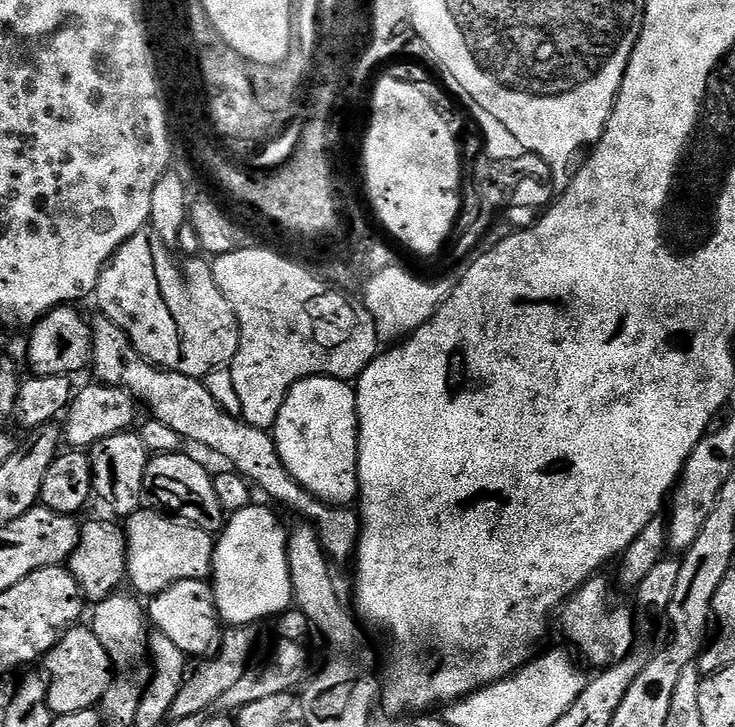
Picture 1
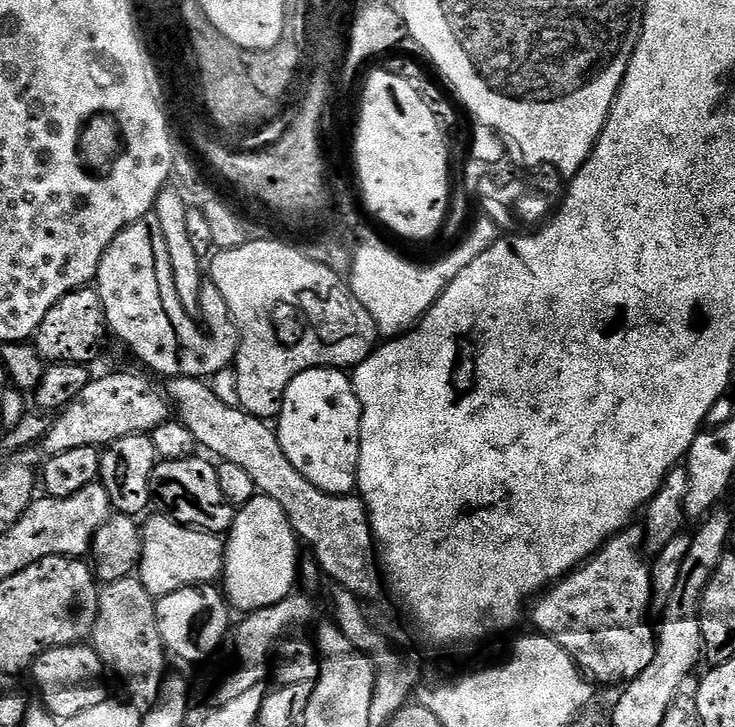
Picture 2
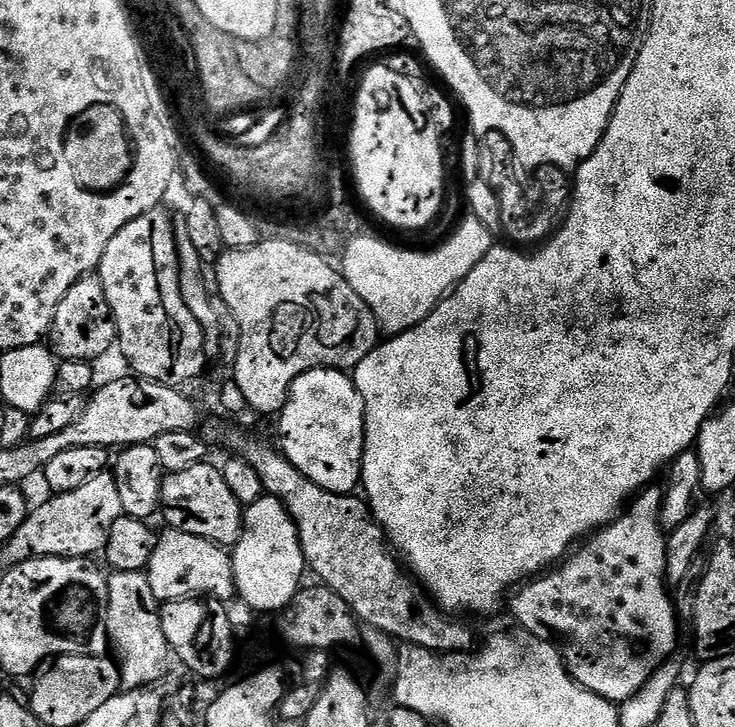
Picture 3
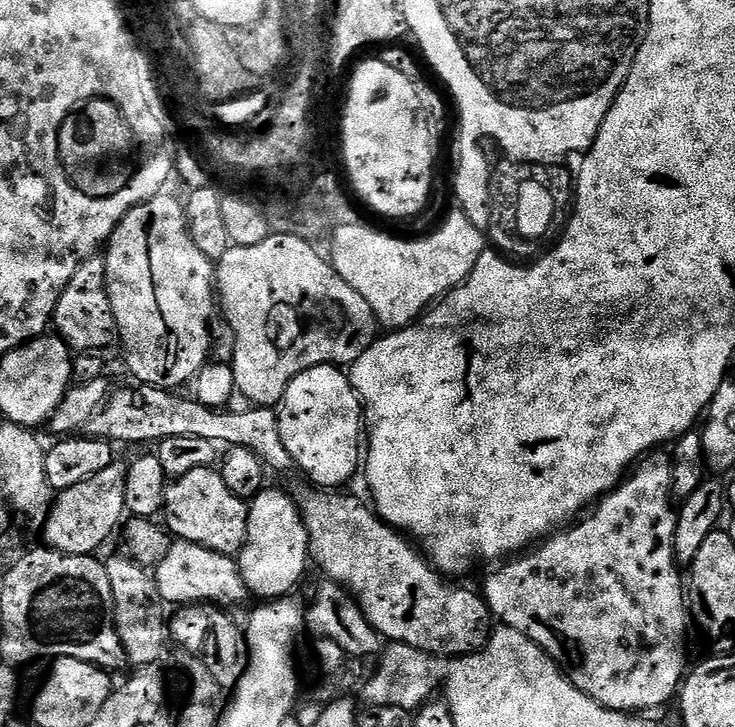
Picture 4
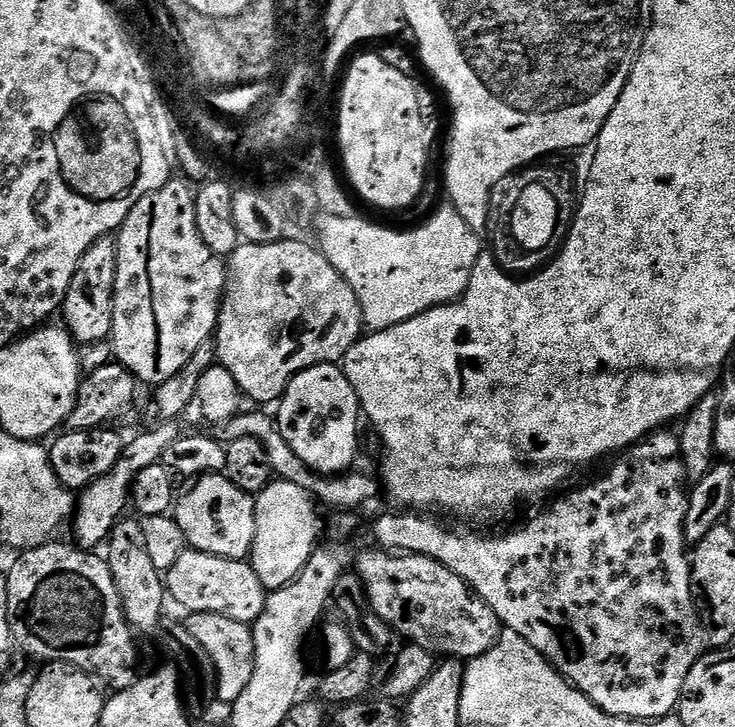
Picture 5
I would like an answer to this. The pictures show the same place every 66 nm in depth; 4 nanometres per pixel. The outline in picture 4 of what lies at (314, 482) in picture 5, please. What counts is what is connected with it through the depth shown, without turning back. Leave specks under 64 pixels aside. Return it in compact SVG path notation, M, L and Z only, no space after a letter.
M132 386L113 391L103 410L88 423L86 432L113 445L144 444L147 440L159 442L166 438L206 438L211 444L228 448L245 448L262 458L265 468L276 472L293 471L290 450L282 442L280 417L272 406L253 406L247 414L234 414L202 405L195 398L183 400L167 388Z

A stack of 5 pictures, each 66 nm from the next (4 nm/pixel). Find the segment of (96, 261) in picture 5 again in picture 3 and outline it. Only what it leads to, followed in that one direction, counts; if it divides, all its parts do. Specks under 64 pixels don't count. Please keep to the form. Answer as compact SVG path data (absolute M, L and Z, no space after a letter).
M99 275L84 276L62 298L58 310L52 319L50 347L57 361L86 360L96 362L99 356L107 354L117 343L116 323L110 310L110 302L106 302L106 290L102 286Z

